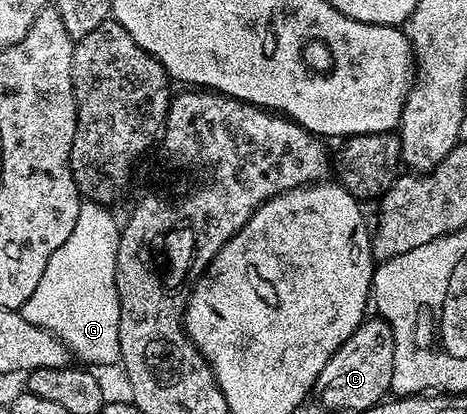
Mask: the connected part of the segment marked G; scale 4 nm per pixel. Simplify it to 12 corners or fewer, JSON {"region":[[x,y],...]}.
{"region":[[83,200],[21,307],[87,366],[118,365],[120,221]]}

